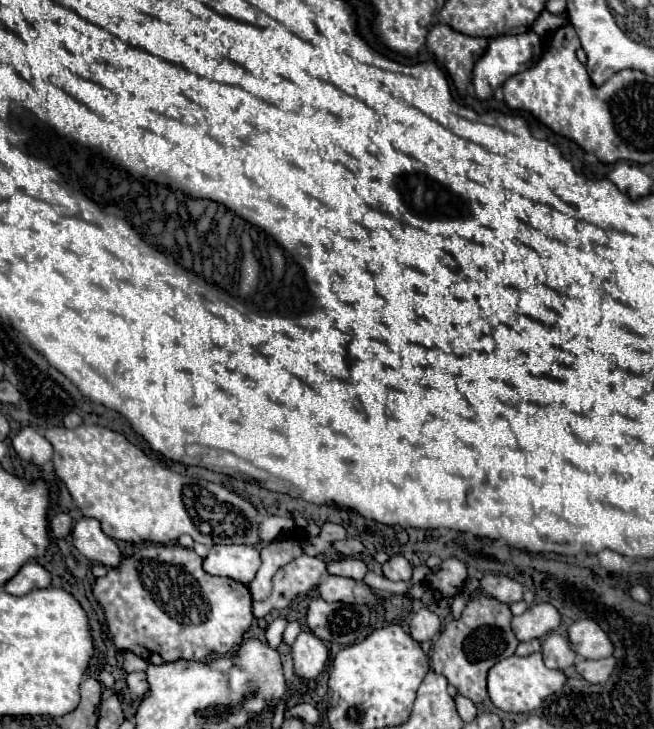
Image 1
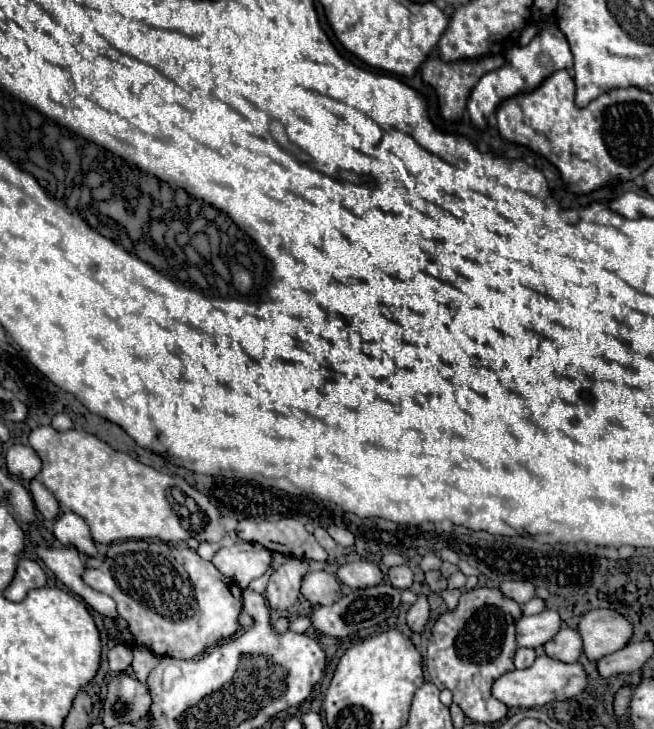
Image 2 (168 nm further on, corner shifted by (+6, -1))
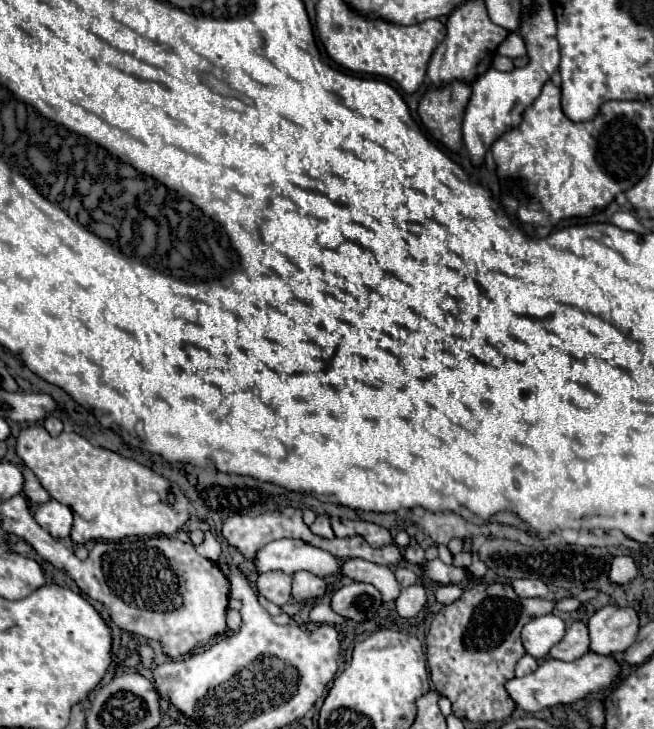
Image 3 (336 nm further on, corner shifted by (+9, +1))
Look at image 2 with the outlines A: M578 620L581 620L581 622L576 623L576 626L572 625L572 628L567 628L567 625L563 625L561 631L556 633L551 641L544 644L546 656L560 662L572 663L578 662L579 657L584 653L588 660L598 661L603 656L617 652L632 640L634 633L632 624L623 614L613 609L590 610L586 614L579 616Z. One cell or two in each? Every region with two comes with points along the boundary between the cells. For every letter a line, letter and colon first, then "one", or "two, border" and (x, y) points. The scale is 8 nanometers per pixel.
A: two, border (576, 626), (575, 629), (581, 636), (583, 652)

